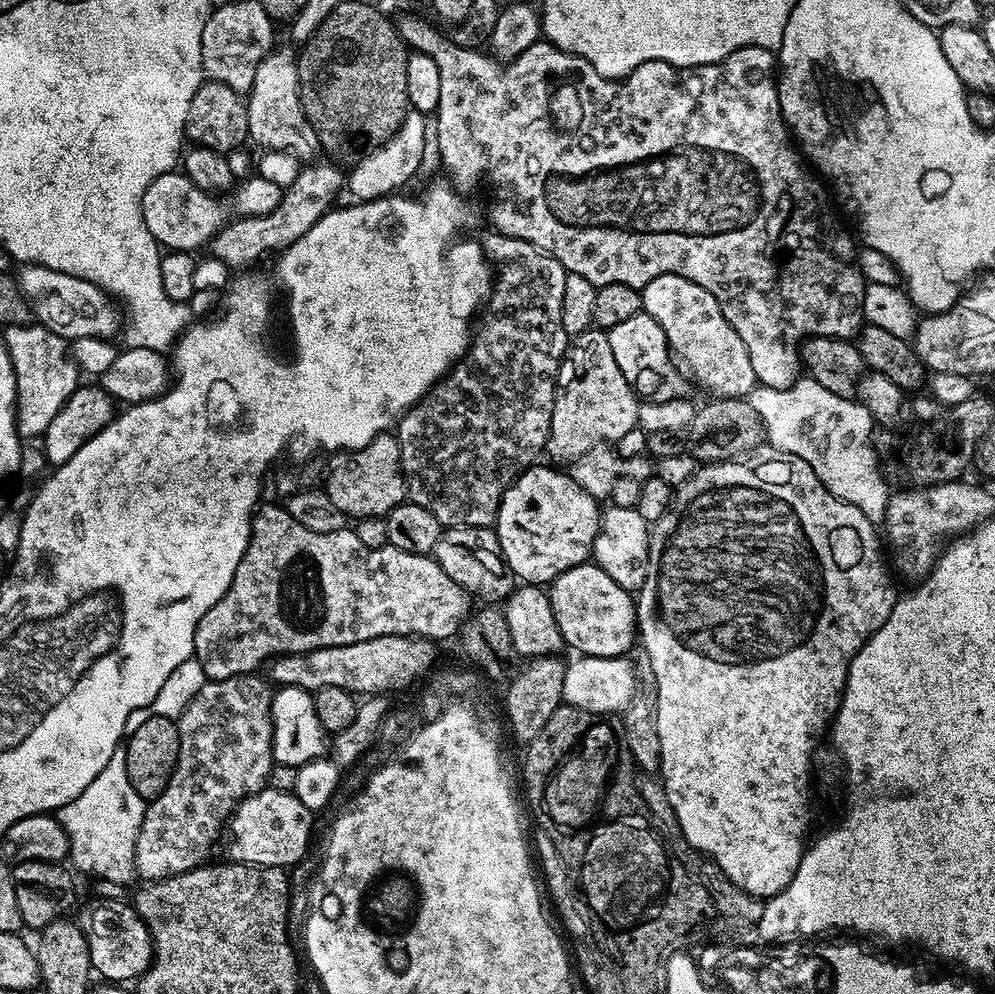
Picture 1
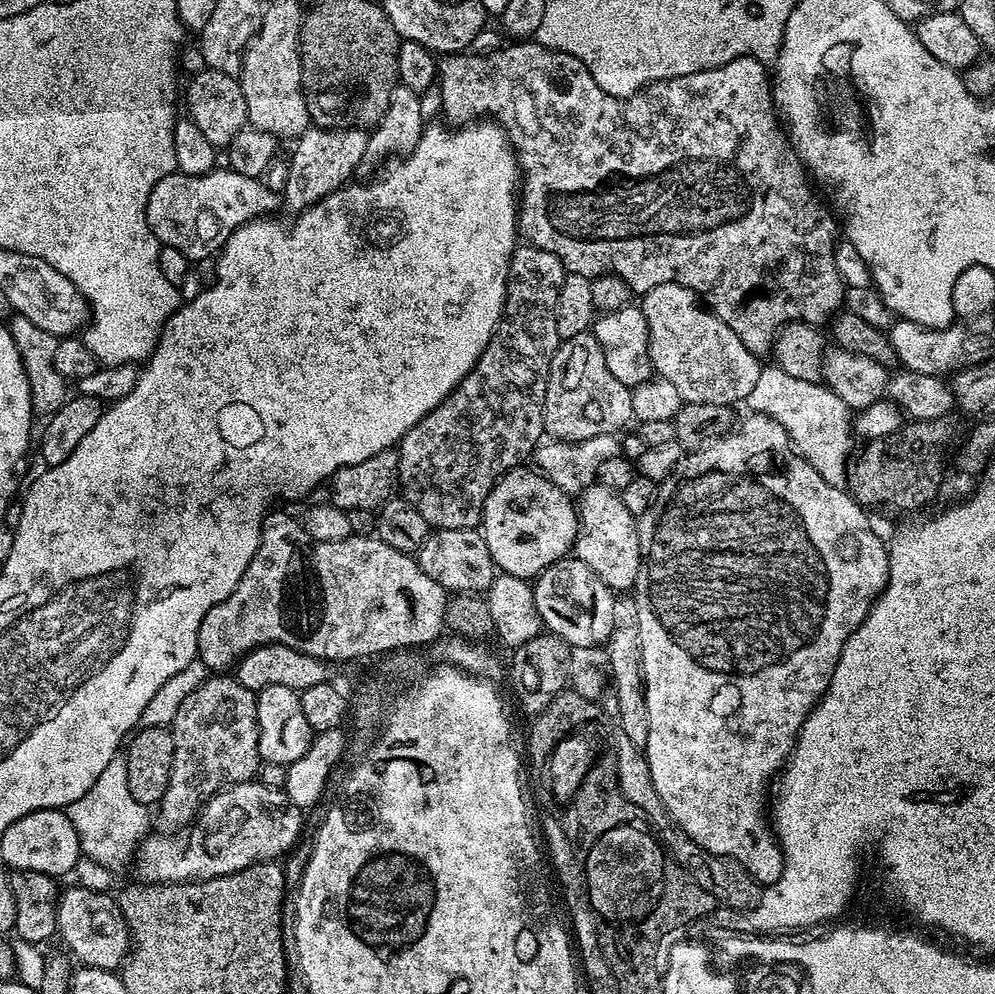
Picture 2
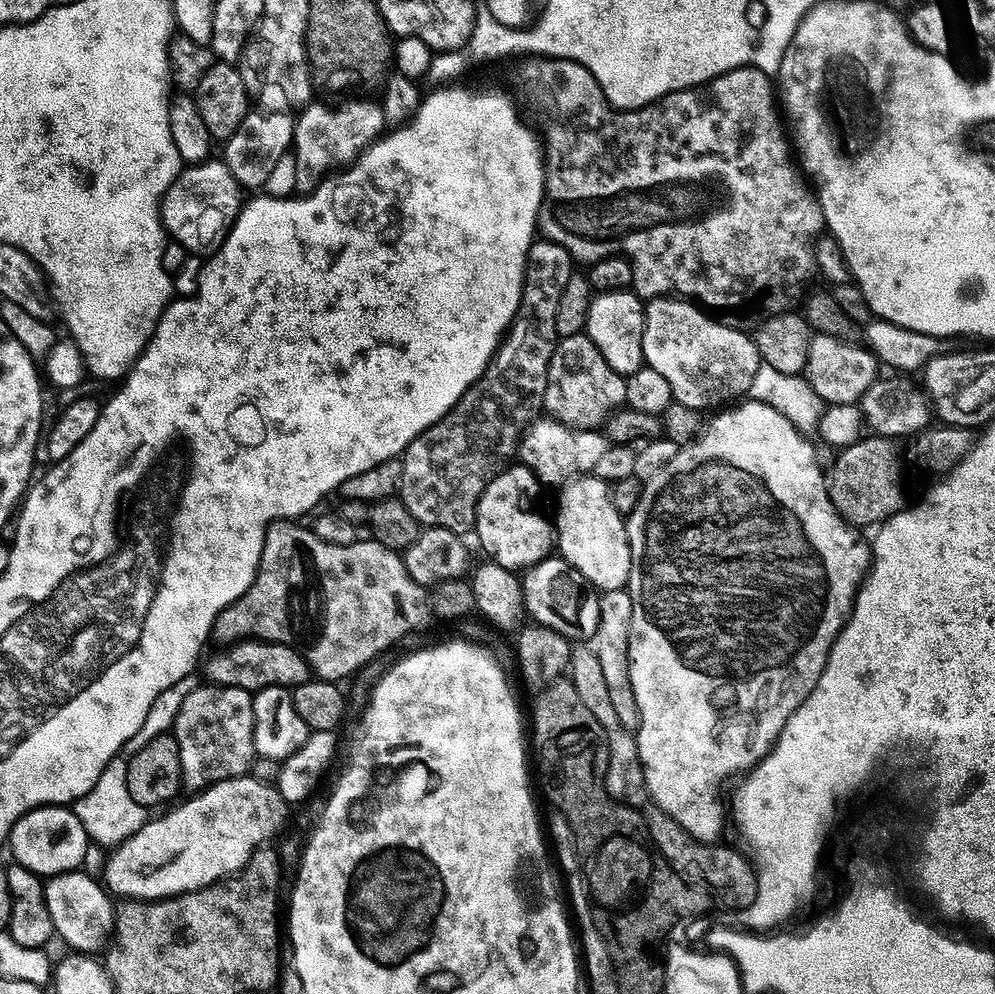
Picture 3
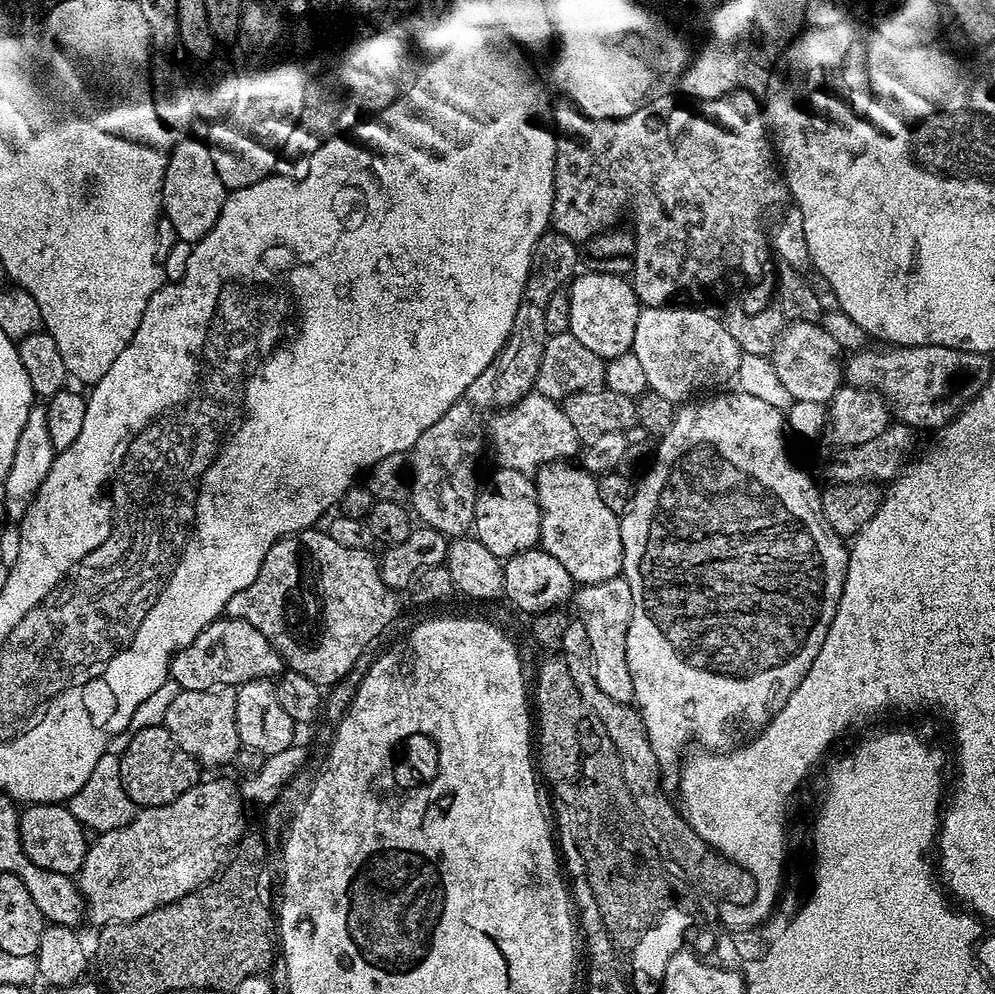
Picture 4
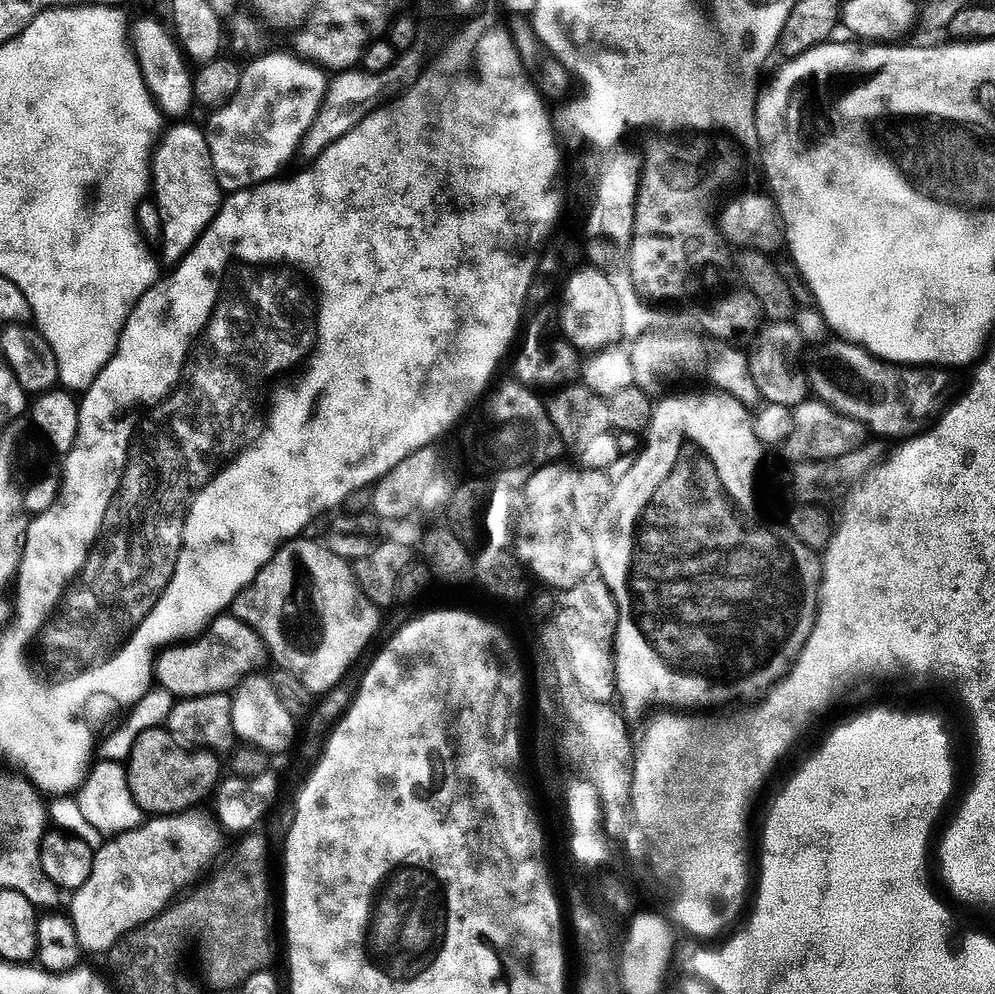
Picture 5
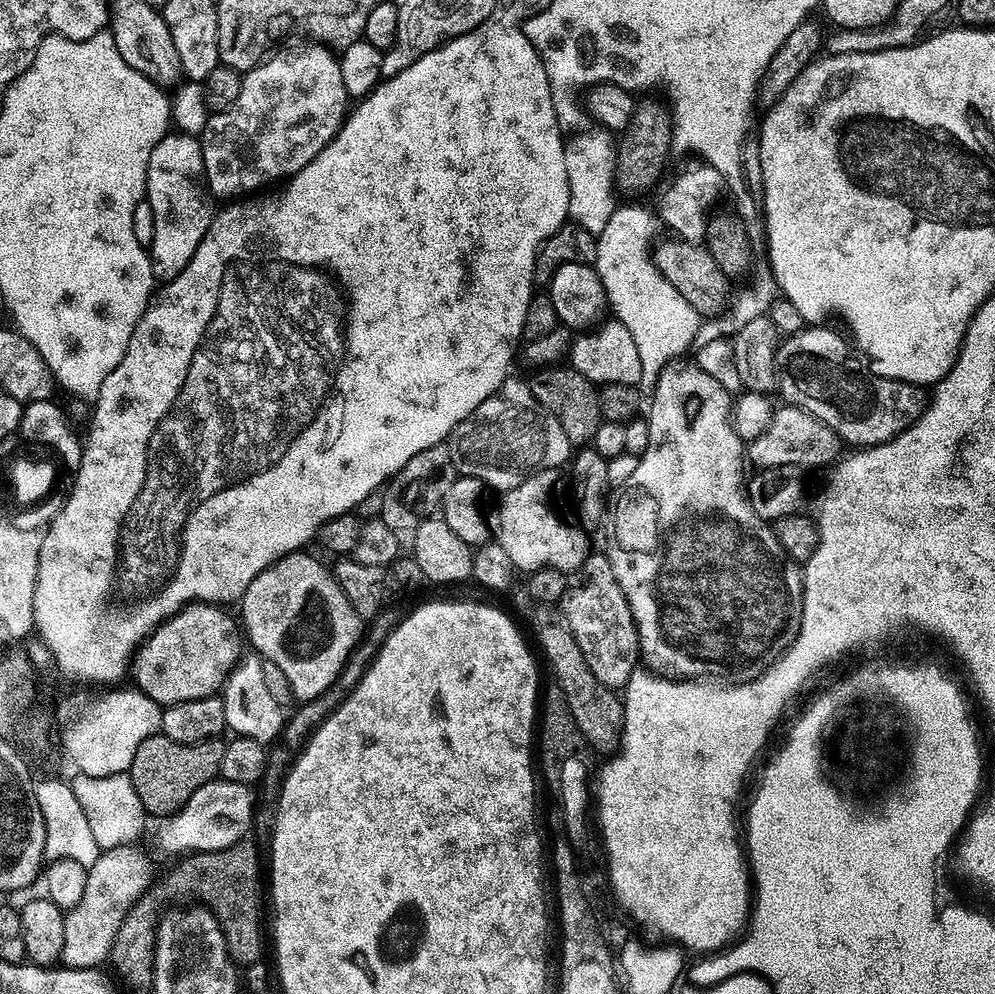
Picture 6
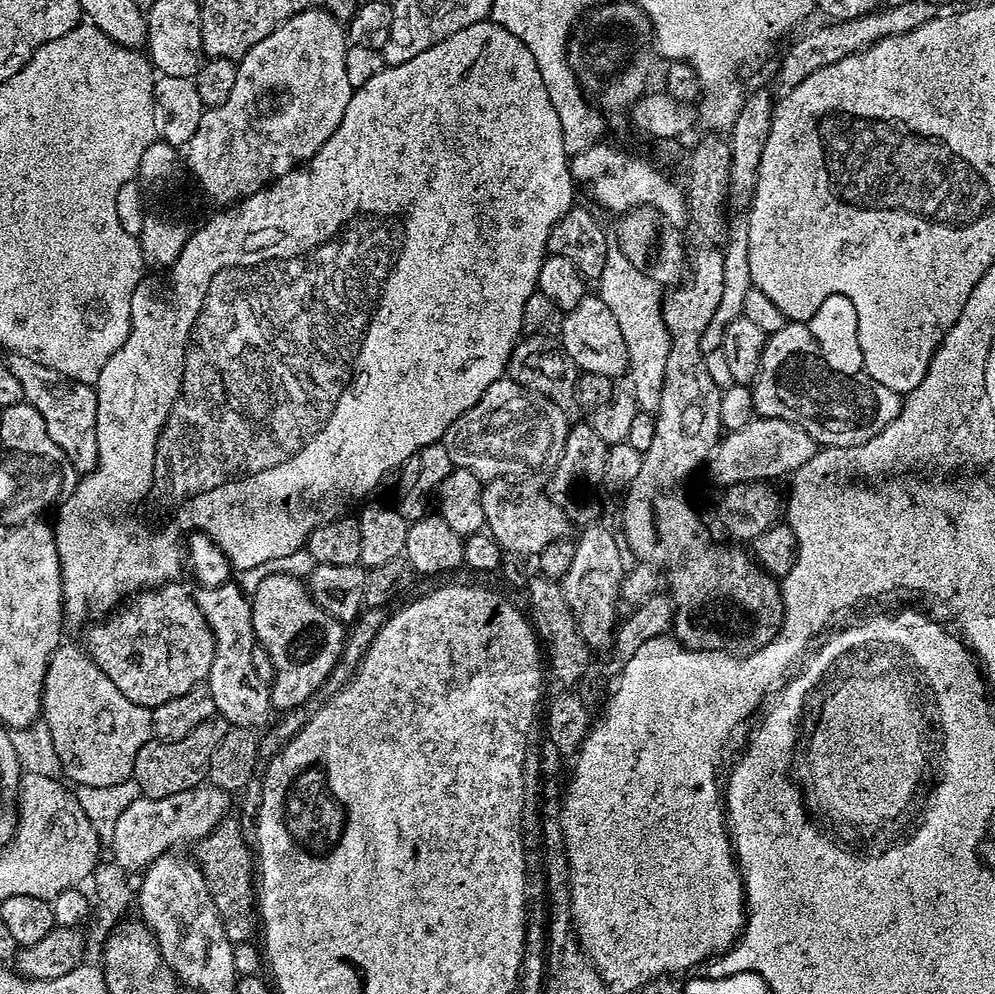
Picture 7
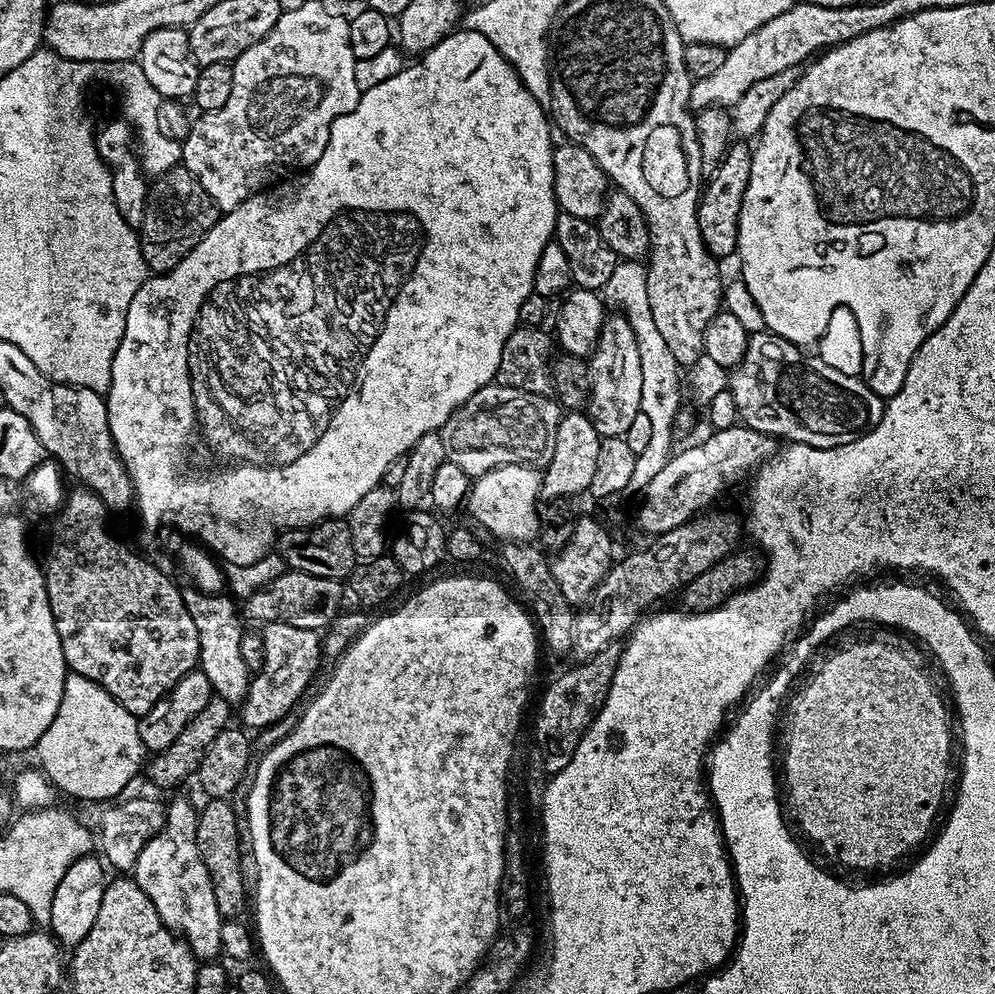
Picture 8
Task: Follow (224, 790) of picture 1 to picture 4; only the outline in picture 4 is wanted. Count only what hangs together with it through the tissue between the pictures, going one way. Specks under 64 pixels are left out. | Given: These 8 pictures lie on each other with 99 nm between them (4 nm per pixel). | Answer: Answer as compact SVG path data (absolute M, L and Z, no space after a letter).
M232 690L180 691L166 712L163 727L168 728L174 742L178 742L178 746L182 746L182 750L205 769L231 765L242 747L236 717L236 694Z

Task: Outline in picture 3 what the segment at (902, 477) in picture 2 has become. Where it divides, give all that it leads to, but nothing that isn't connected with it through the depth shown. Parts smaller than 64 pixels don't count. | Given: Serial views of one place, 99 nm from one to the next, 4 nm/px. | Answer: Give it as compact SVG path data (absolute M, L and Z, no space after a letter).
M875 434L861 437L843 447L832 474L828 476L828 494L835 510L856 528L878 526L903 507L904 490L900 486L900 460L889 437Z

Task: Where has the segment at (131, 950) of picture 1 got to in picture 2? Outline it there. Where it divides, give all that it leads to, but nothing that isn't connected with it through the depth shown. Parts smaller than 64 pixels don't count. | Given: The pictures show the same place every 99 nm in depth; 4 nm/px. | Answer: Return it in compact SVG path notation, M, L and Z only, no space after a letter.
M65 887L56 904L56 926L59 939L68 943L67 951L77 961L80 959L81 965L116 970L128 958L130 937L124 915L120 912L117 901L113 897L111 900L104 892L95 892L92 888Z

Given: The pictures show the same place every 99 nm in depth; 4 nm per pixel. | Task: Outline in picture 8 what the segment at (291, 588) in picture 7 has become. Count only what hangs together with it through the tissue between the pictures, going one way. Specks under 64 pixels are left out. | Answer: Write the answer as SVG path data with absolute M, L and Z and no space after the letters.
M279 619L263 626L264 668L251 677L247 697L238 712L238 720L239 716L241 720L239 723L248 730L268 728L271 724L279 722L287 712L293 711L297 707L300 695L307 690L312 675L320 668L322 636L319 631L298 629Z

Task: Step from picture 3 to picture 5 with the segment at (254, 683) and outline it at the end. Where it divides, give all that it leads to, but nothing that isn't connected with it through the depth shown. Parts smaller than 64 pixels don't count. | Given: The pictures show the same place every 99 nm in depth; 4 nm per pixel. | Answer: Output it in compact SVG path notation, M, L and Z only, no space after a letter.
M221 614L215 616L203 632L183 642L173 642L161 648L154 661L154 680L161 689L168 691L174 698L228 692L235 688L245 676L253 675L259 669L256 667L263 660L266 660L266 649L256 631L246 626L246 622L242 622L234 614Z

